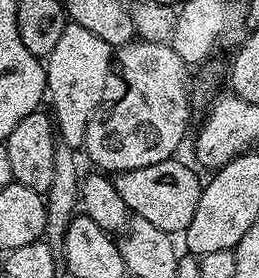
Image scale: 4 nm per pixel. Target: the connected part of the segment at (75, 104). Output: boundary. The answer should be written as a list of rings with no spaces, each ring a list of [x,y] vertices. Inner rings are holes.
[[[68,21],[65,33],[57,40],[53,53],[45,56],[47,73],[46,98],[51,99],[50,114],[57,128],[62,146],[72,149],[83,147],[89,121],[100,110],[103,94],[107,91],[107,78],[113,75],[113,47],[89,29]]]

